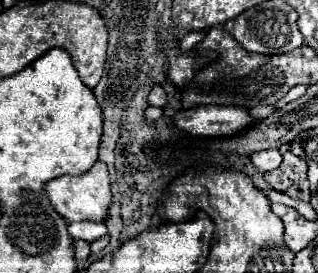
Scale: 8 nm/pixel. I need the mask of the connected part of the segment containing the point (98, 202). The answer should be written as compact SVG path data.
M96 161L94 167L80 175L80 177L70 177L64 175L60 179L52 179L46 183L46 193L54 205L54 209L64 217L64 219L72 219L72 221L84 221L84 219L92 219L92 221L106 221L108 219L108 207L112 203L112 191L110 191L110 177L108 177L108 169L102 161Z

